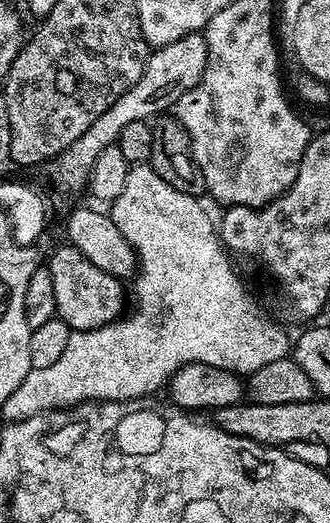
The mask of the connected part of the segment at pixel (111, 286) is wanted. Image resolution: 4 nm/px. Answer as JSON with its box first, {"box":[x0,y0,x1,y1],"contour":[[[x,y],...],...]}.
{"box":[46,246,124,332],"contour":[[[73,246],[60,248],[52,256],[52,261],[47,261],[46,267],[50,270],[50,278],[54,278],[54,302],[56,303],[56,316],[65,320],[68,327],[81,332],[91,328],[101,328],[104,324],[110,324],[113,320],[120,319],[124,308],[124,288],[119,279],[111,276],[98,266],[94,266]]]}

